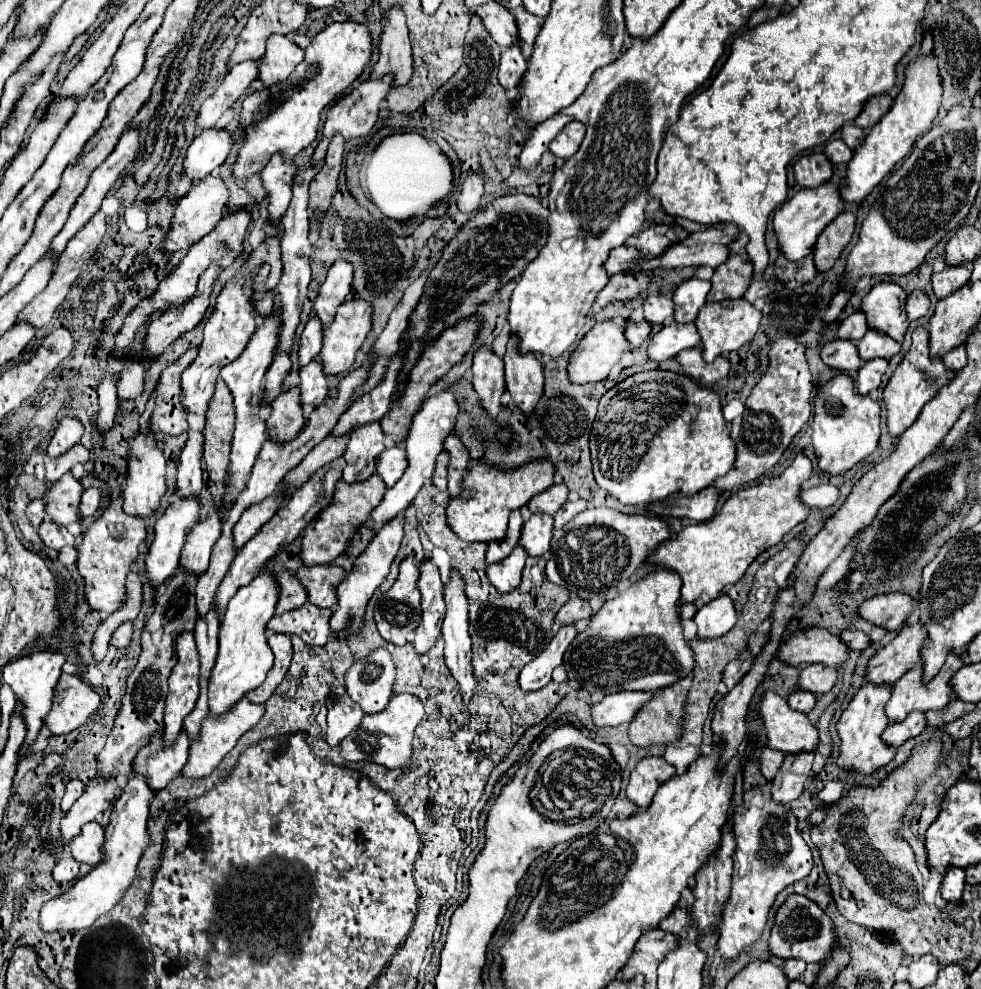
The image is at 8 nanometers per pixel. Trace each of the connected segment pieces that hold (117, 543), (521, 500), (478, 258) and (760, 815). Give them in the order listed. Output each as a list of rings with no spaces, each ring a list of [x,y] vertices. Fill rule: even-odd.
[[[121,498],[111,502],[109,508],[105,508],[103,516],[99,516],[95,520],[95,524],[91,524],[87,528],[83,544],[77,546],[77,550],[79,550],[77,564],[79,564],[81,576],[85,578],[87,602],[91,604],[93,610],[113,614],[123,608],[125,598],[127,598],[125,578],[129,574],[131,564],[139,556],[139,544],[145,540],[145,536],[147,536],[145,522],[135,520],[135,516],[127,516],[123,512]]]
[[[547,458],[531,460],[527,464],[521,464],[521,468],[517,466],[509,470],[479,462],[467,472],[463,480],[461,498],[451,498],[449,502],[447,520],[453,532],[457,532],[457,536],[461,536],[463,540],[471,540],[471,542],[491,542],[505,536],[509,512],[525,506],[535,494],[553,486],[555,472],[557,468]]]
[[[509,194],[509,196],[501,196],[497,200],[493,200],[489,206],[485,206],[485,210],[473,214],[469,218],[469,222],[463,226],[463,230],[445,246],[443,256],[439,258],[437,266],[431,270],[431,278],[429,284],[423,290],[423,296],[417,304],[417,312],[413,310],[413,314],[409,316],[409,326],[411,330],[407,332],[407,342],[411,344],[411,350],[407,352],[405,358],[405,368],[401,372],[401,380],[405,380],[407,372],[413,368],[413,364],[417,362],[419,354],[423,348],[417,348],[417,344],[431,344],[445,328],[457,324],[461,318],[467,318],[471,314],[477,312],[477,306],[487,302],[495,290],[499,290],[503,284],[507,284],[509,280],[517,278],[521,274],[521,270],[525,268],[527,262],[533,262],[541,248],[547,242],[547,208],[541,204],[539,198],[535,196],[527,196],[527,194]]]
[[[753,788],[743,794],[743,804],[733,812],[731,830],[737,842],[733,854],[735,870],[731,880],[731,900],[723,910],[717,942],[723,962],[735,962],[743,950],[761,940],[777,894],[809,876],[813,870],[811,848],[797,832],[797,820],[793,814],[783,814],[783,806],[773,802],[767,788]]]

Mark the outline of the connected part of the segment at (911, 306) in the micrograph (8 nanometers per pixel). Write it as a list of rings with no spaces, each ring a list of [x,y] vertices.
[[[913,290],[907,298],[907,306],[905,306],[905,312],[907,312],[907,318],[909,320],[917,320],[921,316],[925,316],[929,310],[929,296],[925,290]]]

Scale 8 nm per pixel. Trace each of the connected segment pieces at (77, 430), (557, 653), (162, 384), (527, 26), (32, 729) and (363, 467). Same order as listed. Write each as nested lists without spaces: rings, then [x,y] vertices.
[[[63,418],[61,424],[59,424],[59,428],[55,430],[55,436],[49,442],[47,456],[51,456],[51,458],[63,456],[65,452],[69,452],[73,446],[79,444],[81,436],[83,436],[81,422],[73,420],[73,418]]]
[[[573,624],[561,626],[549,646],[521,670],[519,686],[523,690],[539,690],[547,686],[551,682],[551,672],[563,664],[563,654],[575,636],[577,630]]]
[[[191,348],[161,372],[155,386],[155,410],[151,414],[151,432],[155,436],[179,436],[187,430],[185,412],[181,412],[181,404],[177,404],[177,392],[181,392],[181,372],[195,360],[195,356],[197,348]]]
[[[523,6],[517,8],[515,18],[517,18],[517,28],[519,28],[519,36],[521,36],[521,40],[527,44],[527,48],[533,48],[535,38],[537,38],[537,34],[539,34],[541,28],[543,28],[543,18],[525,12]]]
[[[35,652],[35,654],[29,654],[29,656],[21,656],[21,658],[9,662],[3,668],[3,682],[11,686],[11,690],[17,696],[17,702],[23,708],[21,710],[21,718],[23,718],[27,736],[25,736],[21,748],[19,748],[19,756],[27,756],[29,754],[29,746],[37,740],[39,730],[43,726],[43,720],[51,712],[53,692],[55,692],[55,686],[59,682],[63,664],[65,664],[65,656],[59,654],[59,652]]]
[[[365,424],[353,432],[343,458],[347,462],[343,480],[347,484],[365,482],[375,474],[375,458],[385,450],[385,436],[379,424]]]

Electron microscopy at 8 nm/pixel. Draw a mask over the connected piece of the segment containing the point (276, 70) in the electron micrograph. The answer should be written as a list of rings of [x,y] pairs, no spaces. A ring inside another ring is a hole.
[[[271,36],[267,44],[267,52],[261,58],[259,74],[265,88],[271,88],[277,82],[285,82],[295,66],[299,66],[305,58],[305,52],[291,42],[287,36]]]

